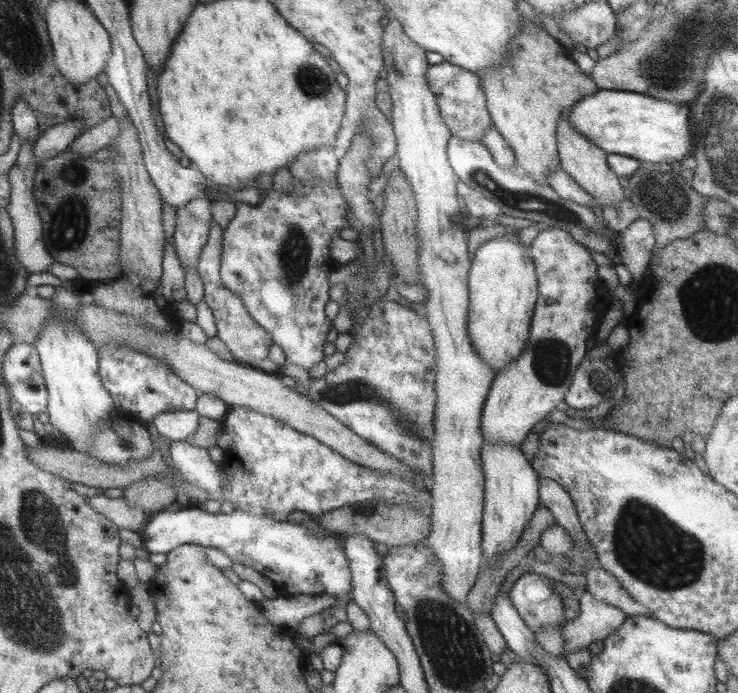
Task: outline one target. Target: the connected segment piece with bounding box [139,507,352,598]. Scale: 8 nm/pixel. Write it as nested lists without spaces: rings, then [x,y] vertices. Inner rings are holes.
[[[168,508],[151,515],[139,536],[143,541],[142,547],[156,554],[168,554],[178,545],[188,543],[217,548],[230,556],[233,562],[269,577],[278,594],[284,597],[309,594],[338,598],[352,590],[351,564],[340,536],[325,530],[316,535],[303,525],[288,520],[277,521],[236,509],[230,513],[210,513],[200,508],[178,508],[177,511]]]

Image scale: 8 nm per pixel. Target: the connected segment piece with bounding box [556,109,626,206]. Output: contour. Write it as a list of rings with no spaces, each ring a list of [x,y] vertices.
[[[570,109],[561,112],[557,120],[557,149],[560,157],[560,167],[565,170],[577,182],[584,191],[600,205],[622,203],[625,198],[625,190],[621,185],[622,178],[610,167],[607,161],[607,152],[602,150],[594,141],[578,132],[569,121]]]

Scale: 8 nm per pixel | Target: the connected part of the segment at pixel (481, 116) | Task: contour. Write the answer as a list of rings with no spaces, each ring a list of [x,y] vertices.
[[[445,60],[441,63],[430,63],[426,76],[451,136],[482,143],[493,122],[487,107],[487,96],[483,89],[481,76]]]

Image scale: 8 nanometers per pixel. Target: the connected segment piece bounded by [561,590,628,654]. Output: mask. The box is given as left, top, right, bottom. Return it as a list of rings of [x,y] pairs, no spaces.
[[[588,590],[579,596],[580,615],[566,622],[561,628],[565,650],[568,654],[590,646],[594,640],[604,640],[628,616],[612,603],[598,600]]]

